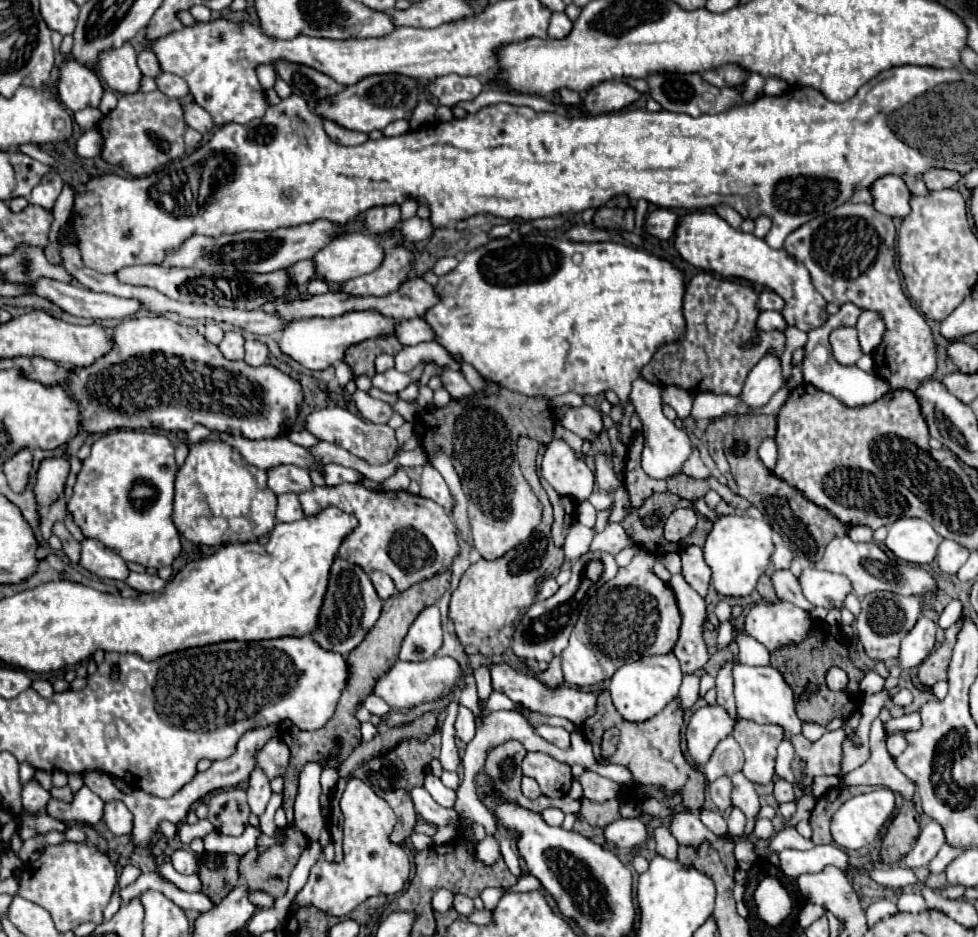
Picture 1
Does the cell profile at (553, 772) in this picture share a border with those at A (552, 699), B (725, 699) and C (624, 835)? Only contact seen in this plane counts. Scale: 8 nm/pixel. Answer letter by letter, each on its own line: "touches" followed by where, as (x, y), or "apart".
A: apart
B: apart
C: apart

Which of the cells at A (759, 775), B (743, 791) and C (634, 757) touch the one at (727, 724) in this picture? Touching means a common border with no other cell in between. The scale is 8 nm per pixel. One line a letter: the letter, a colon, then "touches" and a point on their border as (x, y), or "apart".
A: touches (734, 727)
B: apart
C: touches (695, 765)

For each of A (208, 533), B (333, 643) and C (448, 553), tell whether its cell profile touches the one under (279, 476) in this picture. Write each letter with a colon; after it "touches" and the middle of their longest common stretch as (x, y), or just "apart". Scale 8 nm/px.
A: touches (268, 485)
B: apart
C: touches (306, 490)

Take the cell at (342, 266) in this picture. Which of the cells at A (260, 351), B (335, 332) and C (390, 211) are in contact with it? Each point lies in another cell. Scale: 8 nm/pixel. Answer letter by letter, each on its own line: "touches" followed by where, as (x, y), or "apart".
A: apart
B: apart
C: touches (368, 232)

